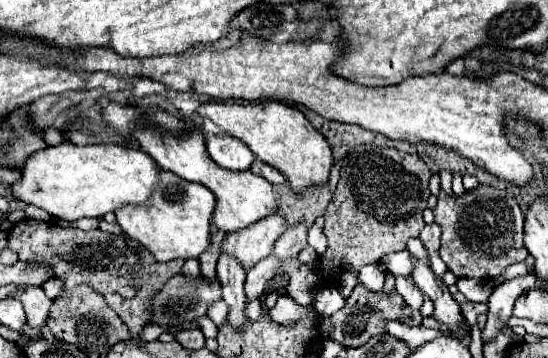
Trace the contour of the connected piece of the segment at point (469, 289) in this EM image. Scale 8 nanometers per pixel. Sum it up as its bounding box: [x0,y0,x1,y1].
[456,277,492,303]

